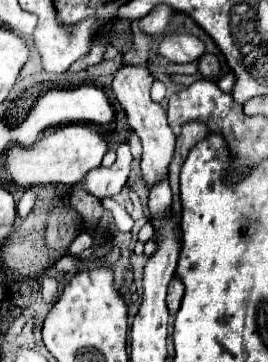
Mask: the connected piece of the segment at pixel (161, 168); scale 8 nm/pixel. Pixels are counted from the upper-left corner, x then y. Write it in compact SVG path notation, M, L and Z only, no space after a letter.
M122 66L120 70L116 70L114 82L112 82L112 90L114 90L118 102L122 104L122 108L126 110L130 128L142 140L142 164L140 164L140 168L142 168L142 176L144 176L148 188L152 188L158 180L168 176L168 164L172 160L174 146L176 146L176 134L168 126L166 110L150 98L152 82L154 82L152 74L140 66Z

